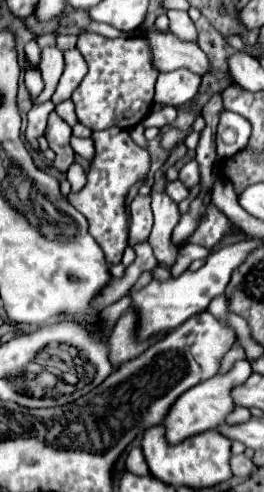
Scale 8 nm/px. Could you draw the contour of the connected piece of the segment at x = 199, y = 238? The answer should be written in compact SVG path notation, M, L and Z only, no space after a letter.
M208 204L206 212L200 216L200 222L198 222L194 234L188 238L188 242L198 244L198 246L206 246L212 250L226 236L238 234L238 232L240 232L240 228L236 224L232 224L230 218L220 208L216 208L214 204Z

